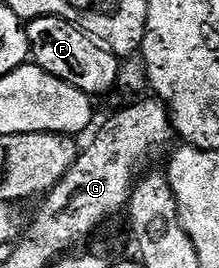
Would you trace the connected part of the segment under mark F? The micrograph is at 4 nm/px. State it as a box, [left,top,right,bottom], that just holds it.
[27,18,122,96]

